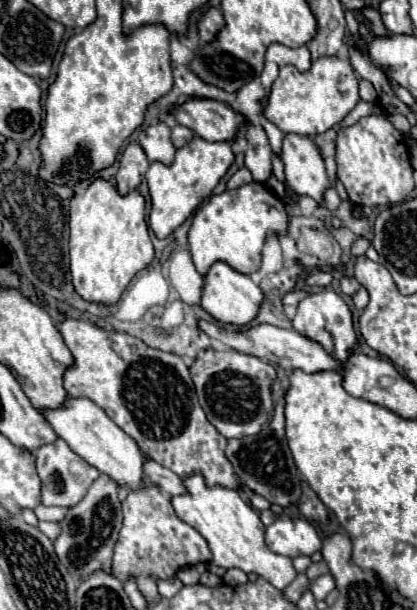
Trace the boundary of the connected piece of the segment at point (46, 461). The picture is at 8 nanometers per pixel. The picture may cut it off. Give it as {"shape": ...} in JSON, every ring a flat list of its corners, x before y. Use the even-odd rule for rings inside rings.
{"shape":[[60,438,36,450,36,468,42,480,42,504,44,506,68,506,68,508,76,506,86,496,92,482,100,476,96,468,92,468,86,460,76,456,76,452,72,452,68,444,64,444,64,440]]}

